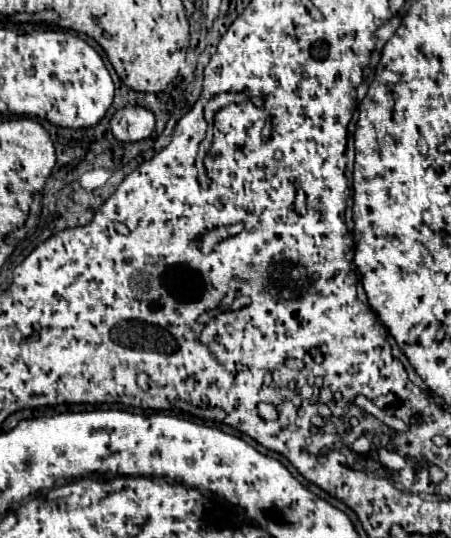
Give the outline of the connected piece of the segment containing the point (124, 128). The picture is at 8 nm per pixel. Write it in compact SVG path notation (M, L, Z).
M126 106L118 110L112 120L110 128L118 142L138 142L152 134L156 126L156 118L150 110L140 106Z

